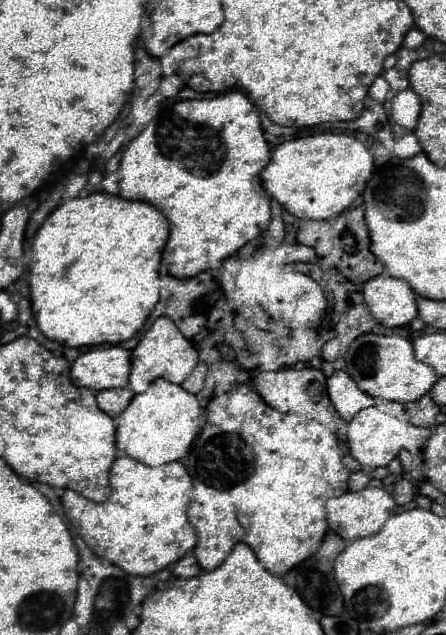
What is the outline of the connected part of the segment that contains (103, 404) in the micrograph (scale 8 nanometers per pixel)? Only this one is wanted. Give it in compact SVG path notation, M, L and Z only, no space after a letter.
M127 386L101 390L101 392L97 392L97 406L111 418L117 418L125 410L125 406L129 404L131 398L133 398L133 392Z

